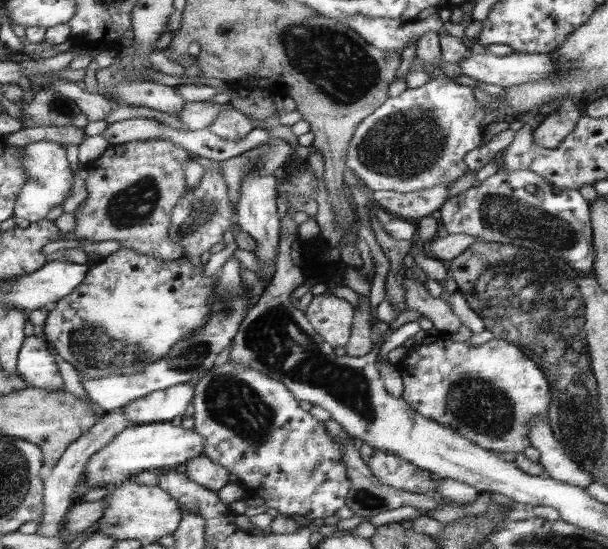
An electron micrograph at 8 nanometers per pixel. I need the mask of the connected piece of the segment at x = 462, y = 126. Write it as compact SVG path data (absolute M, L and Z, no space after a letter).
M426 32L417 39L416 58L425 63L424 72L431 76L431 80L420 88L408 88L402 95L389 98L373 115L359 124L354 139L350 141L346 166L357 178L361 178L360 182L374 192L413 193L437 187L439 184L450 184L468 172L464 156L481 146L481 124L485 120L485 111L481 108L481 103L475 100L469 86L453 82L439 68L433 66L442 60L440 38L441 33Z

